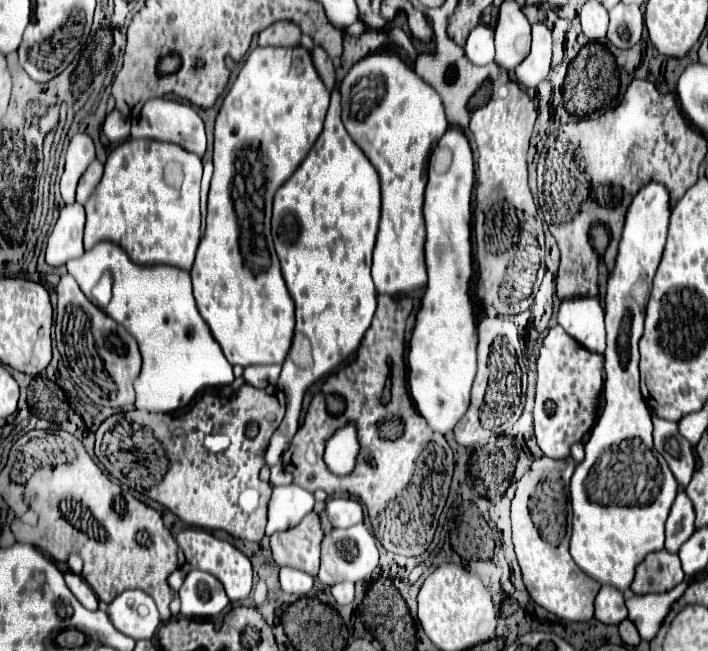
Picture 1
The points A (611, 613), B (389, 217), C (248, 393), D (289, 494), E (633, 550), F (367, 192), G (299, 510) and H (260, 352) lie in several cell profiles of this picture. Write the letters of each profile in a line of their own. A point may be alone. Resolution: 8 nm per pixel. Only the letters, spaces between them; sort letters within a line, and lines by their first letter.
A
B
C
D G
E
F
H

